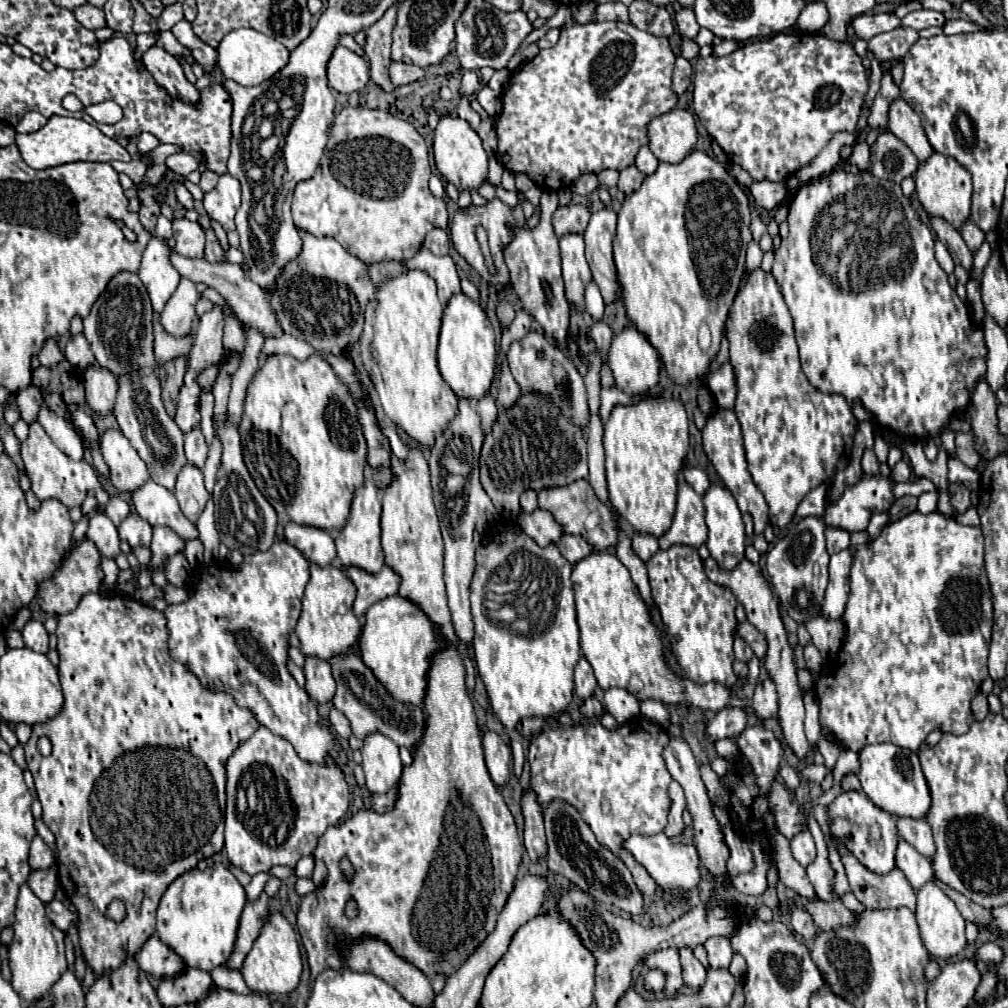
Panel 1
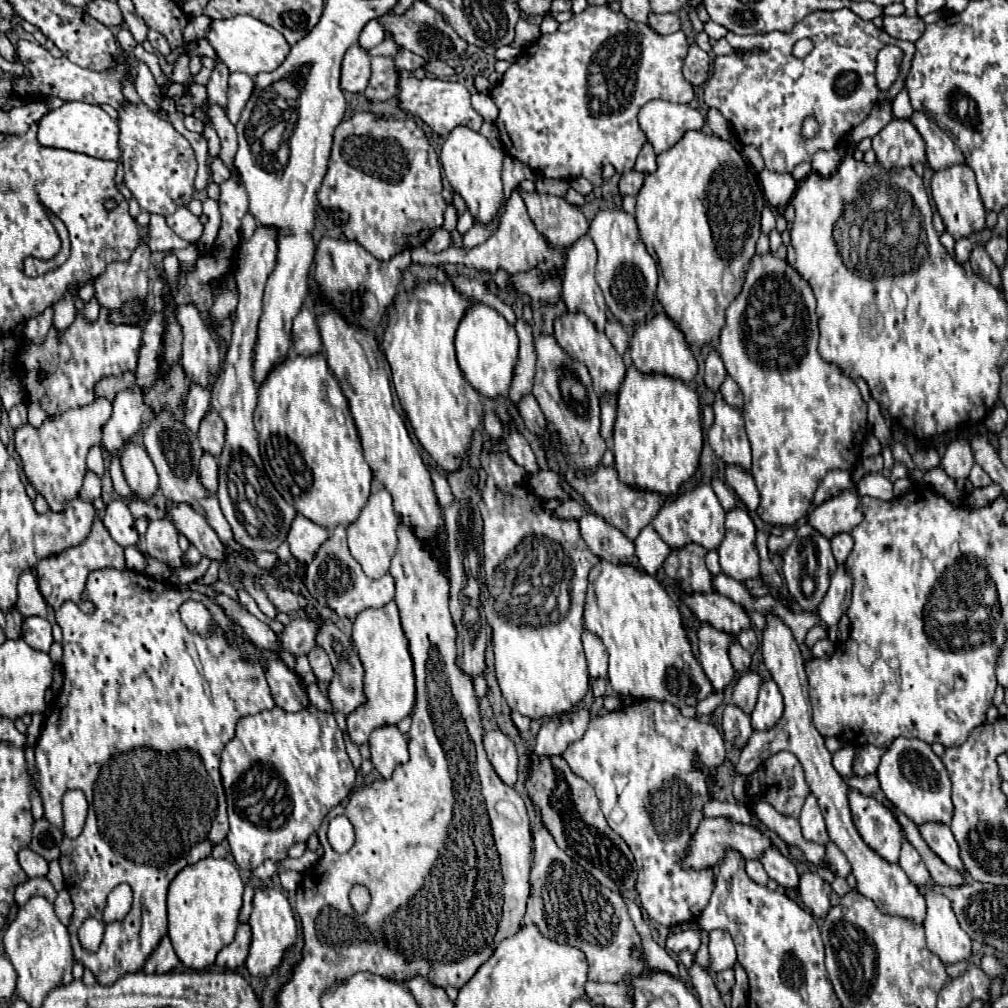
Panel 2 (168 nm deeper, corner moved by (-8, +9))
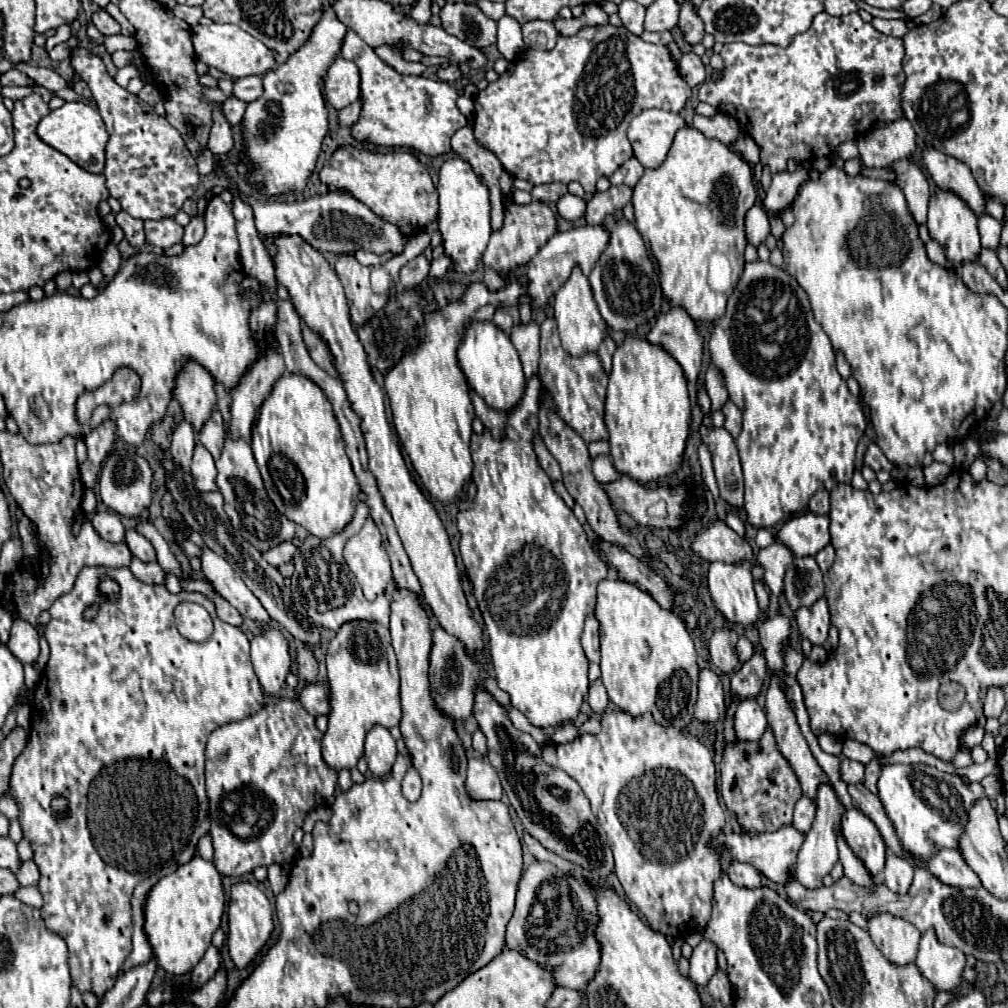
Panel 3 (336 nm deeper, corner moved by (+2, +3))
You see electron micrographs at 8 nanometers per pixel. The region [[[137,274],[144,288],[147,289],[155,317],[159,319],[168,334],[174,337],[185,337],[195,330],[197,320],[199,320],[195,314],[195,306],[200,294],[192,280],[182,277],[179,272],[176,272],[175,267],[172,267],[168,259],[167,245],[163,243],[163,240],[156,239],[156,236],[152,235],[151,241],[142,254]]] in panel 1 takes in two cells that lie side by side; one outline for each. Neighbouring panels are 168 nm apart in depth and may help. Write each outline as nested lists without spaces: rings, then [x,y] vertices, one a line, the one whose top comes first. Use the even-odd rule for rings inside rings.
[[[152,235],[140,260],[137,271],[143,286],[147,289],[155,317],[163,312],[165,305],[179,285],[181,275],[168,259],[167,245]]]
[[[181,277],[177,289],[169,298],[163,312],[156,316],[168,334],[185,337],[195,330],[199,320],[195,314],[195,306],[199,298],[196,284],[188,278]]]

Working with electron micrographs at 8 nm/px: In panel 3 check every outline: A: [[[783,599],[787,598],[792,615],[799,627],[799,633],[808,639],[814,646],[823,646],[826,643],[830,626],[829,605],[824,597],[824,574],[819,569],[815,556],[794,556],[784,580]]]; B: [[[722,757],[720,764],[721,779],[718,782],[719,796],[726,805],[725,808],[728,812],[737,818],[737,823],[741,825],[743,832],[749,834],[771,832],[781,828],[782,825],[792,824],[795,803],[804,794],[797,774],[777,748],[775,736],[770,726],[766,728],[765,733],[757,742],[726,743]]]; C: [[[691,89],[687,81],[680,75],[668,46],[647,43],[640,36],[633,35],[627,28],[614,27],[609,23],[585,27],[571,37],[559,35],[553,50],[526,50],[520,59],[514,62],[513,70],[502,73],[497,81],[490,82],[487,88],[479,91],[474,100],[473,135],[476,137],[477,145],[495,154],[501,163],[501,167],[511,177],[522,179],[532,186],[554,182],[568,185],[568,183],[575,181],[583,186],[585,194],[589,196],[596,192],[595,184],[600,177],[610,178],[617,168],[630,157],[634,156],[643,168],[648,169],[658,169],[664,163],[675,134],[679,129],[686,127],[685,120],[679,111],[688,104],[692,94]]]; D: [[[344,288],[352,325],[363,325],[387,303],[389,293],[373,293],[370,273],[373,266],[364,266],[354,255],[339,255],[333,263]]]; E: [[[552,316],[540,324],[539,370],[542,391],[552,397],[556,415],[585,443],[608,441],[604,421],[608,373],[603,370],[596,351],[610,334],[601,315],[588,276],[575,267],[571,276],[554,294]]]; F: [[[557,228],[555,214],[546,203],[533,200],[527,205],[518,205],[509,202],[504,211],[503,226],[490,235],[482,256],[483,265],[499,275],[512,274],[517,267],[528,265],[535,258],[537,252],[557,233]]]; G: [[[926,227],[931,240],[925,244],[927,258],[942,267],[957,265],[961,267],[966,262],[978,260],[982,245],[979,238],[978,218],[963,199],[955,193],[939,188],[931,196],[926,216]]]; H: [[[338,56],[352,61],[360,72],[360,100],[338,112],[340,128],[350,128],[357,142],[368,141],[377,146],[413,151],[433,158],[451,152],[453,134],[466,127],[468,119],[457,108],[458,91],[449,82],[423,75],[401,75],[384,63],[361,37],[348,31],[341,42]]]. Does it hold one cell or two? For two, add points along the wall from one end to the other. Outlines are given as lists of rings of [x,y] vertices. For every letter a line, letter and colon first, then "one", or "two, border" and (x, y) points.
A: two, border (823, 597), (818, 598), (808, 606), (797, 608), (792, 613)
B: one
C: two, border (678, 114), (653, 107), (639, 112), (629, 122), (626, 131), (634, 155)
D: one
E: two, border (552, 315), (556, 323), (561, 345), (570, 354), (595, 353)
F: one
G: two, border (931, 240), (935, 240), (942, 247), (949, 265)
H: two, border (360, 100), (358, 118), (349, 127)

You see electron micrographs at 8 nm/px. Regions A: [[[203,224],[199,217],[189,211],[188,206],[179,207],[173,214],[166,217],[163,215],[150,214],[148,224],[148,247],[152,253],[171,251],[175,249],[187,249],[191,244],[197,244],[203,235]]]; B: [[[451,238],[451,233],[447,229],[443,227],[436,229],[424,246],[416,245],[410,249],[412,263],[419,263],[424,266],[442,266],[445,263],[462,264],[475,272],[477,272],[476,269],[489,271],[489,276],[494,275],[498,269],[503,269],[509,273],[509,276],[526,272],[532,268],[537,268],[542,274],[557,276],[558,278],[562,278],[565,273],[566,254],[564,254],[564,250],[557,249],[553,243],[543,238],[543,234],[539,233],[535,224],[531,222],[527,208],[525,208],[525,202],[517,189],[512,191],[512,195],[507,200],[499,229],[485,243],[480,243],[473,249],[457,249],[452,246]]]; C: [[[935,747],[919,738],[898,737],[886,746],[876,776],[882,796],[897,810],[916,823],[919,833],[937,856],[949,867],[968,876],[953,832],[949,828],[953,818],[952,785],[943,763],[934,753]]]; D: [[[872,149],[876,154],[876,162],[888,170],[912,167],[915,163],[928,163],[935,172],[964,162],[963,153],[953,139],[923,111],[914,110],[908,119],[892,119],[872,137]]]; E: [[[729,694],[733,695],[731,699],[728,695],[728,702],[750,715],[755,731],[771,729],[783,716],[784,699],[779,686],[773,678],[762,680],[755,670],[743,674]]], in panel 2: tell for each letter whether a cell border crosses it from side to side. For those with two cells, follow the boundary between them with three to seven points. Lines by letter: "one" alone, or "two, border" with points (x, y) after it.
A: two, border (165, 217), (166, 223), (181, 238), (192, 243)
B: two, border (423, 246), (432, 252), (438, 252), (451, 246)
C: two, border (916, 824), (925, 821), (938, 821), (948, 824)
D: two, border (908, 119), (924, 142), (927, 162)
E: two, border (762, 680), (757, 698), (750, 716)

